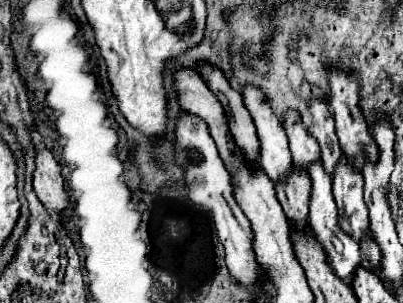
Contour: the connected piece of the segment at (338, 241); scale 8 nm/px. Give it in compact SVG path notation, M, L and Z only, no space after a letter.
M321 160L313 162L307 170L309 174L309 180L311 180L311 198L309 198L309 226L313 228L317 240L323 244L325 248L325 254L331 256L331 268L333 272L341 278L341 280L347 280L351 282L353 278L353 272L355 268L359 266L361 262L361 254L359 254L359 244L351 238L351 236L345 236L345 232L341 232L339 224L337 224L337 204L333 200L333 194L331 194L331 176L325 172Z

